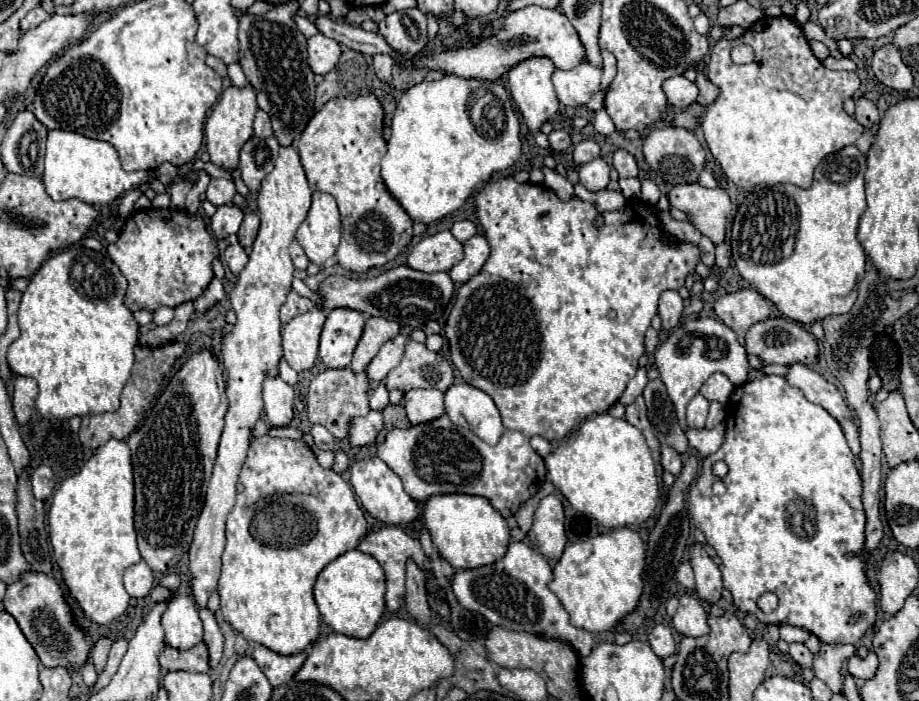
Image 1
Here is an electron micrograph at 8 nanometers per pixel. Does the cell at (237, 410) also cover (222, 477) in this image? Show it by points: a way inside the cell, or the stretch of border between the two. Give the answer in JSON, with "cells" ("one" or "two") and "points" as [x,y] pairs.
{"cells":"one","points":[[225,477]]}

